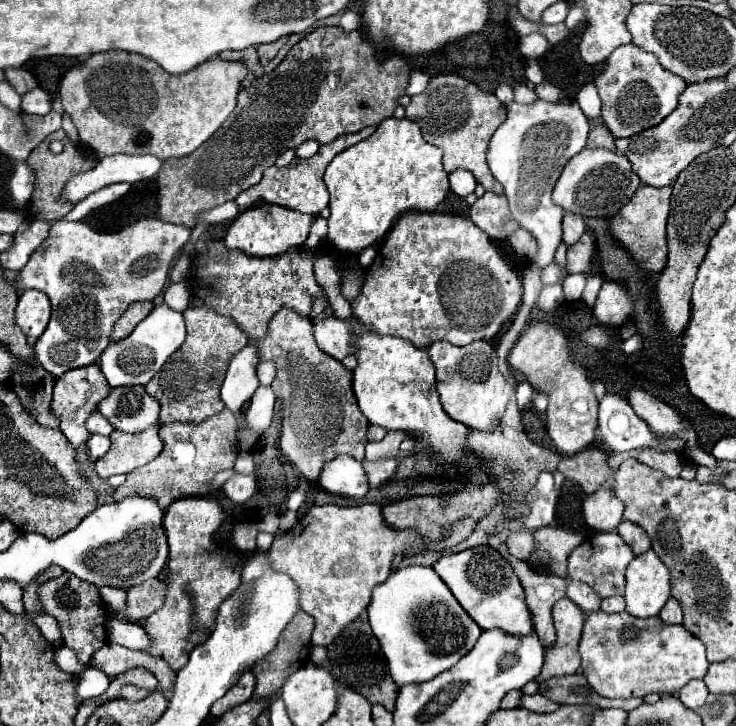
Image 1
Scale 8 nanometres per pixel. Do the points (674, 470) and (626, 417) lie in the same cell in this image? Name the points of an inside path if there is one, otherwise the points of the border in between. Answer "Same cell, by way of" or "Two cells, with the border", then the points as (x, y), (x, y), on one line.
Two cells, with the border (639, 449), (650, 447), (661, 451), (680, 450)

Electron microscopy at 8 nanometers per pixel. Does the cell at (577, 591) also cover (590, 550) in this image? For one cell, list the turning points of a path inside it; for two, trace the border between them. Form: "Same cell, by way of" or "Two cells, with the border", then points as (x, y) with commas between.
Two cells, with the border (568, 577), (572, 580), (585, 582), (603, 599)

